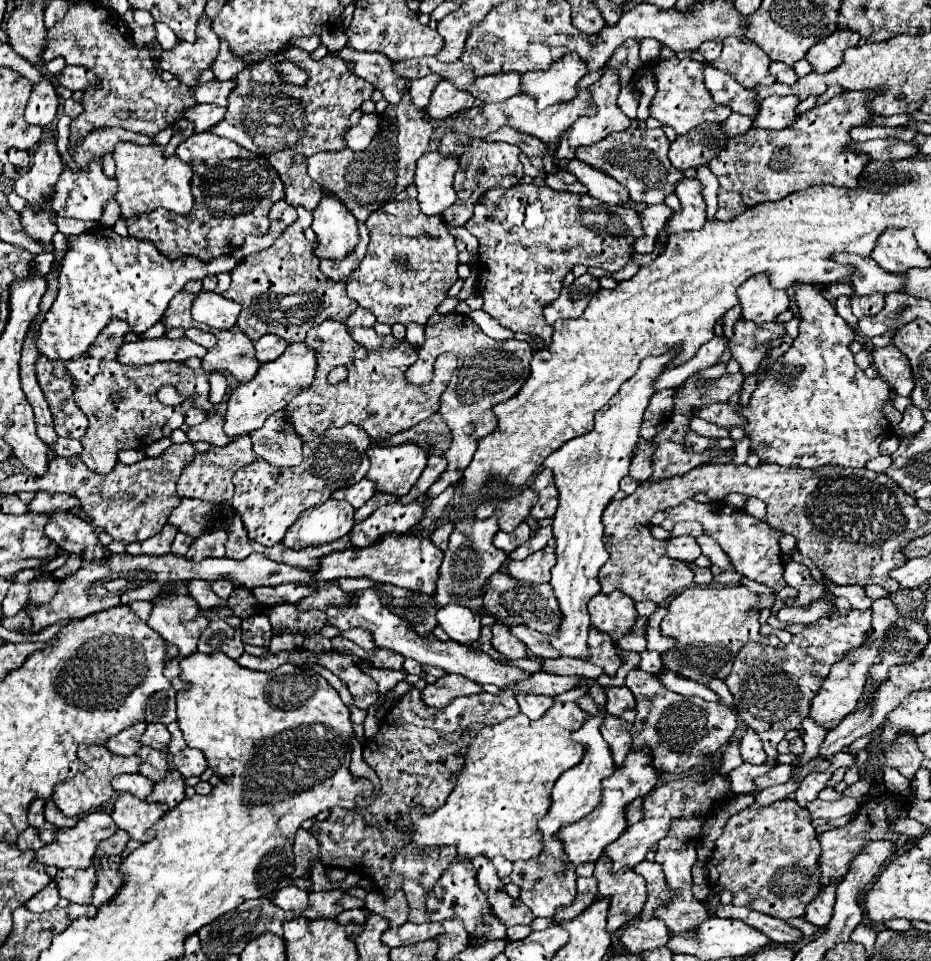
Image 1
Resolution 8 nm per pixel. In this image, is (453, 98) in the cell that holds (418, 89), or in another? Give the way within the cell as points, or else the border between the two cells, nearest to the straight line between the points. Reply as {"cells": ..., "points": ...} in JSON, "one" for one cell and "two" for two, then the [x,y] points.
{"cells":"two","points":[[426,108],[430,103],[430,98],[432,97],[432,94],[434,93],[436,86],[443,79]]}

